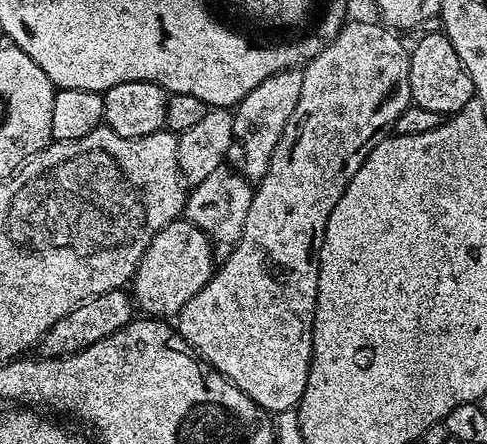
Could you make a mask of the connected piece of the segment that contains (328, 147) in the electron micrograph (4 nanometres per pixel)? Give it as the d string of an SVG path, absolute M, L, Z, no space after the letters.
M354 20L350 24L349 21L343 23L338 29L337 36L322 48L320 54L316 54L314 60L302 68L304 86L300 86L300 102L296 102L296 110L292 110L292 118L288 118L284 126L284 134L280 134L280 142L272 154L268 170L261 180L257 181L252 206L248 206L248 218L244 218L244 230L235 242L232 254L228 254L228 258L217 265L214 275L202 287L200 294L188 298L188 302L179 310L176 317L176 327L183 341L201 359L214 367L222 376L227 376L240 390L244 390L244 394L248 394L248 398L252 398L252 402L256 402L268 413L277 414L297 409L299 402L302 401L304 390L308 386L310 359L314 357L312 338L314 337L314 311L318 301L318 252L322 249L324 230L328 226L328 214L332 214L336 202L340 202L340 194L344 194L356 170L364 166L364 158L368 158L368 154L376 150L381 140L391 135L394 123L400 118L400 114L403 114L404 110L412 104L408 82L410 53L407 45L402 45L401 38L403 37L397 31L391 30L382 22L373 24L370 20Z

